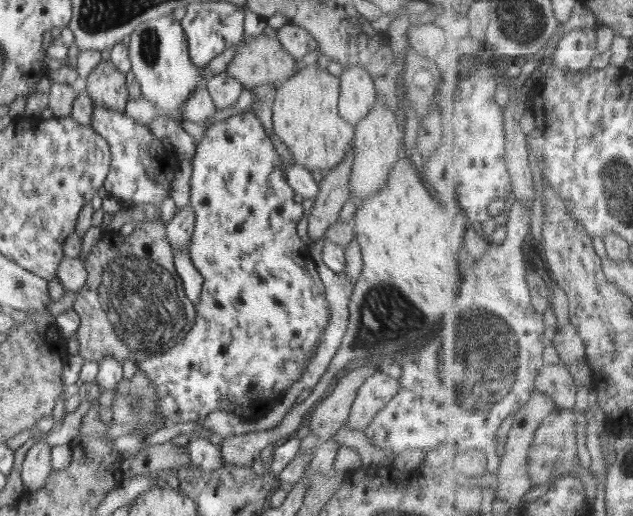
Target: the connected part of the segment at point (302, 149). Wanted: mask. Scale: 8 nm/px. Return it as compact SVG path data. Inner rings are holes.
M318 64L306 65L278 85L272 105L273 130L292 152L295 164L308 170L332 170L352 151L355 126L339 115L339 77Z

